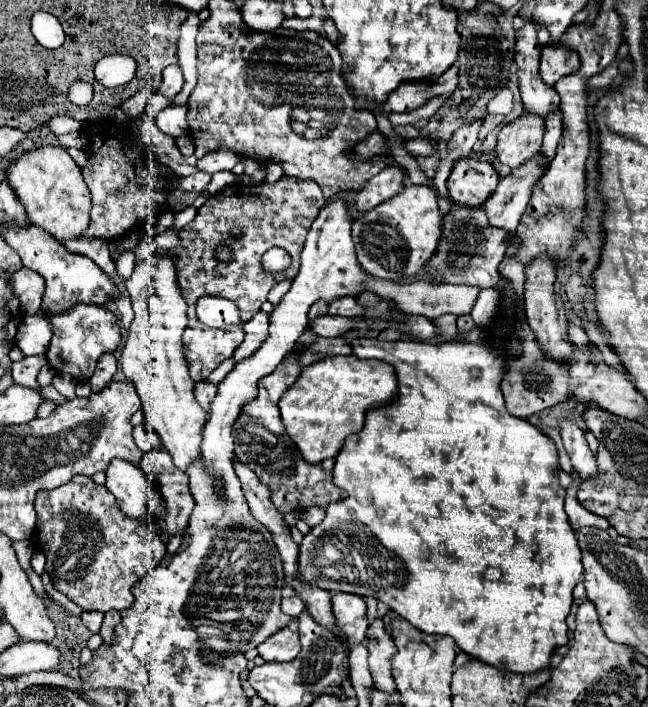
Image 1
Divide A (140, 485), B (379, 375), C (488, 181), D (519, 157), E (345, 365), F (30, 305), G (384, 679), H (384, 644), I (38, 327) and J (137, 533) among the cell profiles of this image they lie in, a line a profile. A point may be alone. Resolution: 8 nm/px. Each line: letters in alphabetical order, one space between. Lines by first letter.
A
B E
C
D
F
G H
I
J

